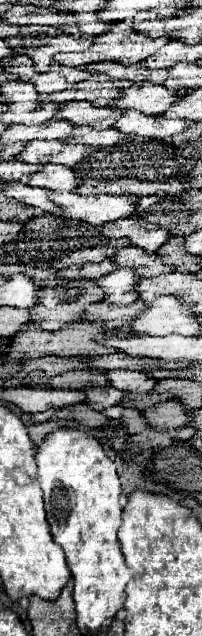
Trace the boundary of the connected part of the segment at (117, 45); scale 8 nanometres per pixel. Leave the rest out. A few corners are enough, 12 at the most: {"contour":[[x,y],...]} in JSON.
{"contour":[[128,29],[98,35],[86,51],[62,53],[58,65],[144,61],[166,43]]}

